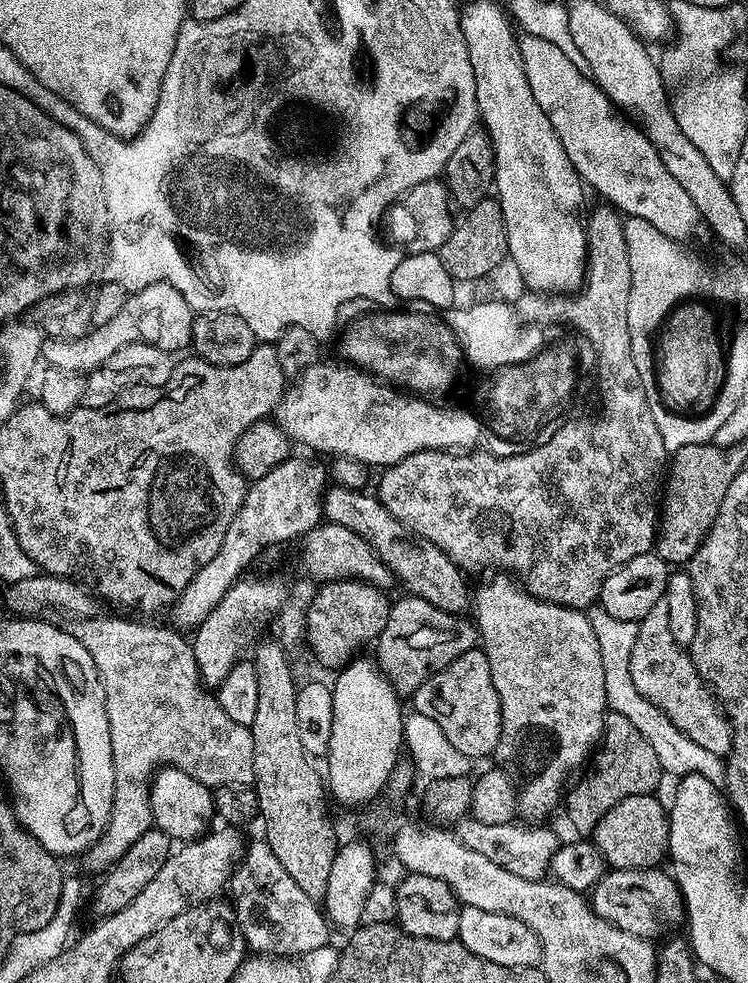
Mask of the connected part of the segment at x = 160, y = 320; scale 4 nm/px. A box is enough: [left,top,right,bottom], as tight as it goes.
[43,284,192,374]

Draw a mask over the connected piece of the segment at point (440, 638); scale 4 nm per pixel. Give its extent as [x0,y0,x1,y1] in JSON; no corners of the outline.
[374,594,478,698]

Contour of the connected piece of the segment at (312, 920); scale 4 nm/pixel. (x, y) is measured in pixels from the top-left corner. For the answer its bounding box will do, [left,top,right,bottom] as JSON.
[230,838,330,958]

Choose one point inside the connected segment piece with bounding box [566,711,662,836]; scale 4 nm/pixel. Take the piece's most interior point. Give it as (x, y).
(626, 766)

